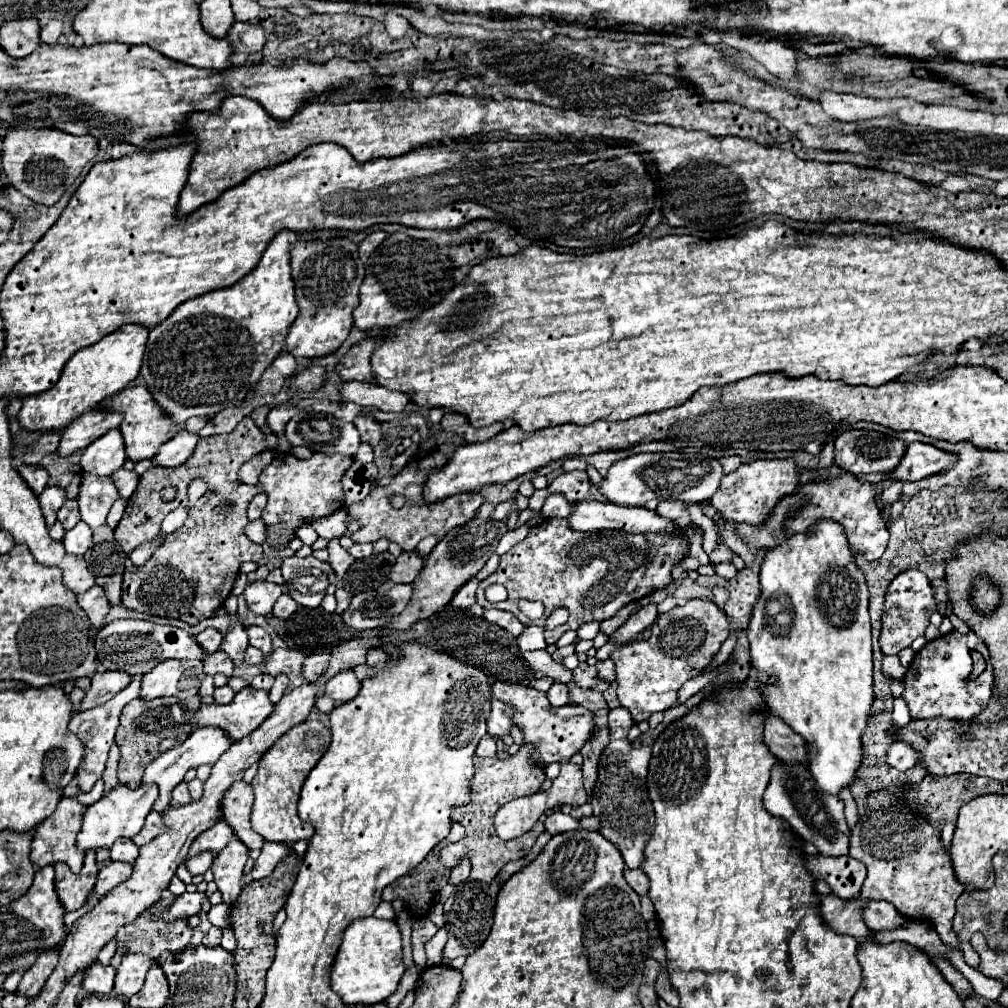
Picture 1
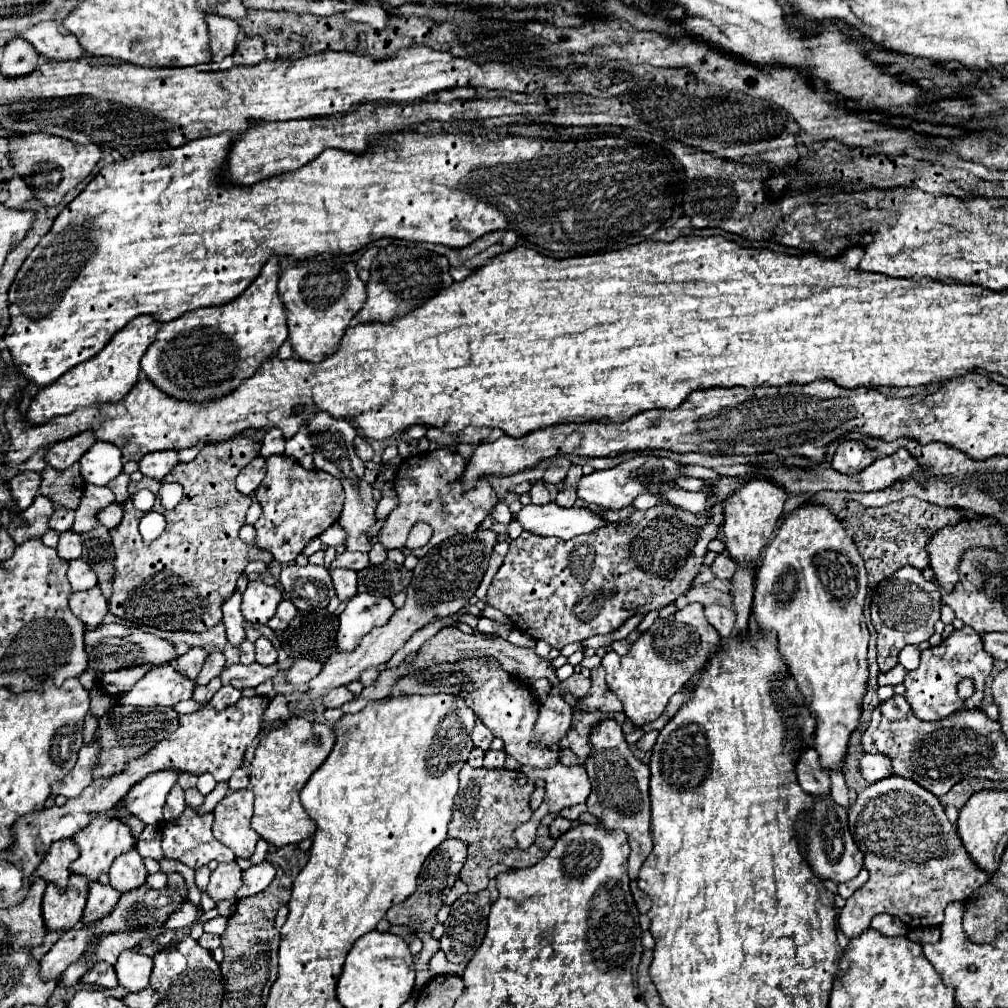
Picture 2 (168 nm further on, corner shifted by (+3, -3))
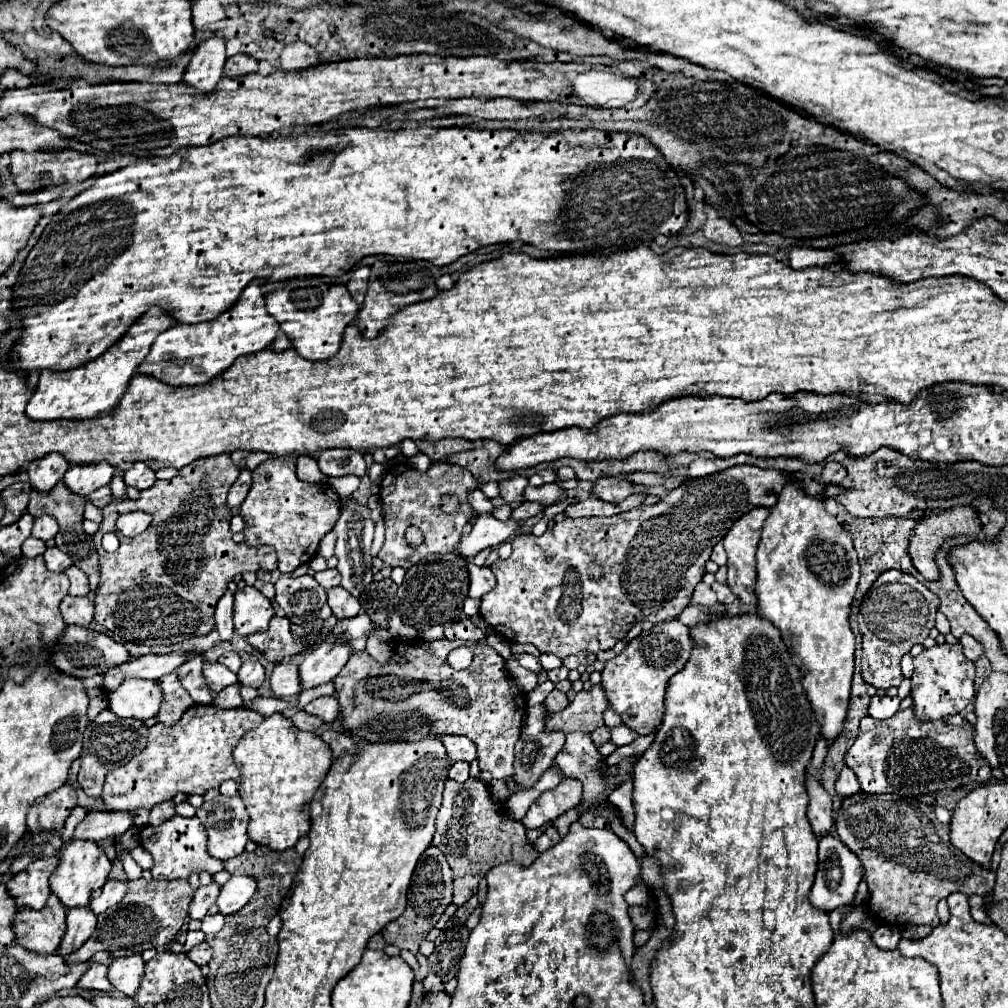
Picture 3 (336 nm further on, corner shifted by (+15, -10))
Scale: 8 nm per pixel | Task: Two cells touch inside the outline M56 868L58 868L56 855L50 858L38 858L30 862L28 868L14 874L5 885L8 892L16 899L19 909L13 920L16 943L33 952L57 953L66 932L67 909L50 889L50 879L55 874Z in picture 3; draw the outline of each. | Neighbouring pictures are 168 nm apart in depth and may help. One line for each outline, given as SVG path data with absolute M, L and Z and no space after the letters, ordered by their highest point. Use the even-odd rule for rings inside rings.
M57 856L38 858L28 864L28 868L14 874L6 889L16 899L18 909L35 908L41 910L46 906L48 897L53 894L50 889L51 876L58 868Z
M54 893L41 910L22 908L13 920L16 943L33 952L57 953L66 932L67 909Z

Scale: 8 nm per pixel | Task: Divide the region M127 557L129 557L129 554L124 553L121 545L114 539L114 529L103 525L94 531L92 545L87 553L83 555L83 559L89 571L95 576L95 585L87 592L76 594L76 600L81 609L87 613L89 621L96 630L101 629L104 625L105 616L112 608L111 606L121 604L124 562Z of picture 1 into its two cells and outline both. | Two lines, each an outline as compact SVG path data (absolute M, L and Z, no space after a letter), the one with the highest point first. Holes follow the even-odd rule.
M107 525L94 531L92 545L83 559L95 576L95 585L104 590L110 605L121 604L124 562L129 557L114 539L114 529Z
M94 585L87 592L76 594L76 600L81 609L87 613L87 617L89 617L94 629L101 629L102 625L104 625L105 616L112 608L101 586Z

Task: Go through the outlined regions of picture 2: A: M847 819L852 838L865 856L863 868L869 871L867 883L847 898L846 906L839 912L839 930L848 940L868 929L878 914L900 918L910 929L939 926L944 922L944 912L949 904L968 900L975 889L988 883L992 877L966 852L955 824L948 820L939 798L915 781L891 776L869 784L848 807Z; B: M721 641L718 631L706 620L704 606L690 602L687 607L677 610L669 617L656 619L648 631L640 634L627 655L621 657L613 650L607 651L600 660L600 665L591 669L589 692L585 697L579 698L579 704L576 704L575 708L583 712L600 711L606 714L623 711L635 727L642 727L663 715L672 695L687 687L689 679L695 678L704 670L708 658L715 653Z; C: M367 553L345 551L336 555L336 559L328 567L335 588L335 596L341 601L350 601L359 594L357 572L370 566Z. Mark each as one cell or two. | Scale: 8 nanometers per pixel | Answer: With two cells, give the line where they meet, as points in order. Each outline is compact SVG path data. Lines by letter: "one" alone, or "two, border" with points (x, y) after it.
A: one
B: two, border (599, 665), (605, 672), (604, 680), (607, 687), (621, 703), (623, 710)
C: two, border (329, 570), (339, 567), (350, 568), (356, 572)

